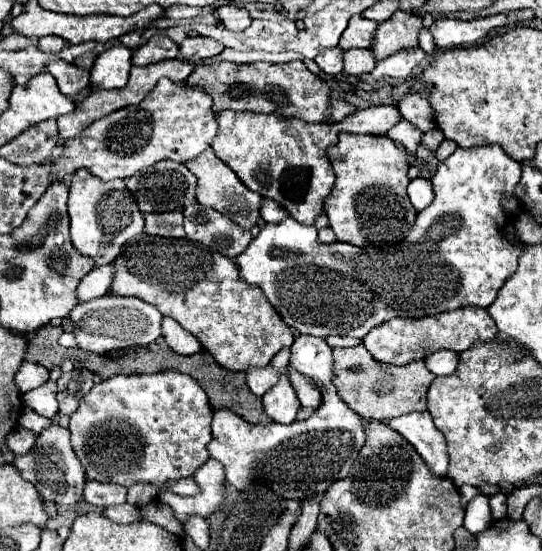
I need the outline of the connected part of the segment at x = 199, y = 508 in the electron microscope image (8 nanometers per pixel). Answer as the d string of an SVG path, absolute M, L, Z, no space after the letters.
M215 459L205 461L205 465L195 473L195 481L199 481L201 487L201 493L195 497L179 497L171 491L159 493L159 501L171 505L179 521L185 521L185 517L189 515L203 515L207 519L213 511L223 507L223 465L219 465Z

